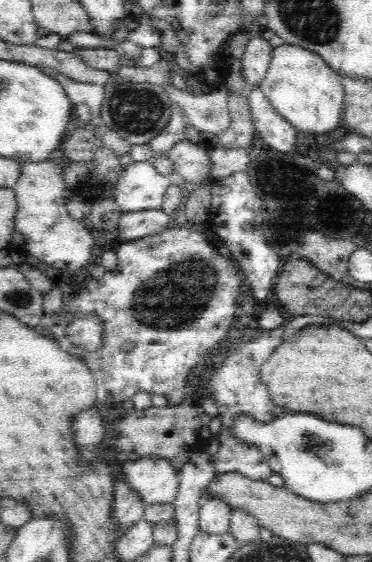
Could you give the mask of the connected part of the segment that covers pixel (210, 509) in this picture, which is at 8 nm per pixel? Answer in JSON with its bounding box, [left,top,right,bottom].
[199,496,232,533]

